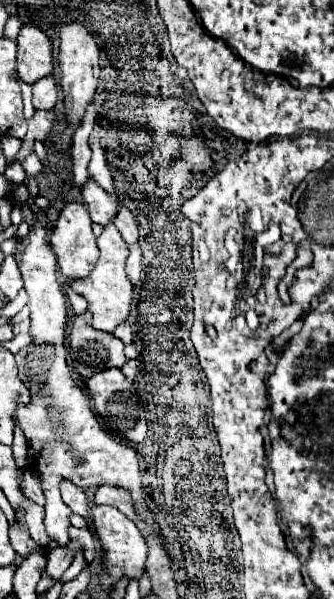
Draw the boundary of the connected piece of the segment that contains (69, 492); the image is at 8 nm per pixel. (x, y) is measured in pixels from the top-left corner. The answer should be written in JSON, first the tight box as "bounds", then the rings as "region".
{"bounds":[60,481,98,537],"region":[[[64,481],[64,485],[60,485],[60,487],[62,487],[62,489],[60,489],[60,491],[62,491],[62,501],[72,509],[72,513],[82,515],[82,517],[86,519],[86,523],[88,523],[90,533],[92,533],[94,537],[98,537],[98,535],[96,535],[96,529],[94,529],[94,525],[92,525],[92,519],[90,519],[88,497],[86,497],[84,489],[80,489],[80,487],[72,485],[70,481]]]}

